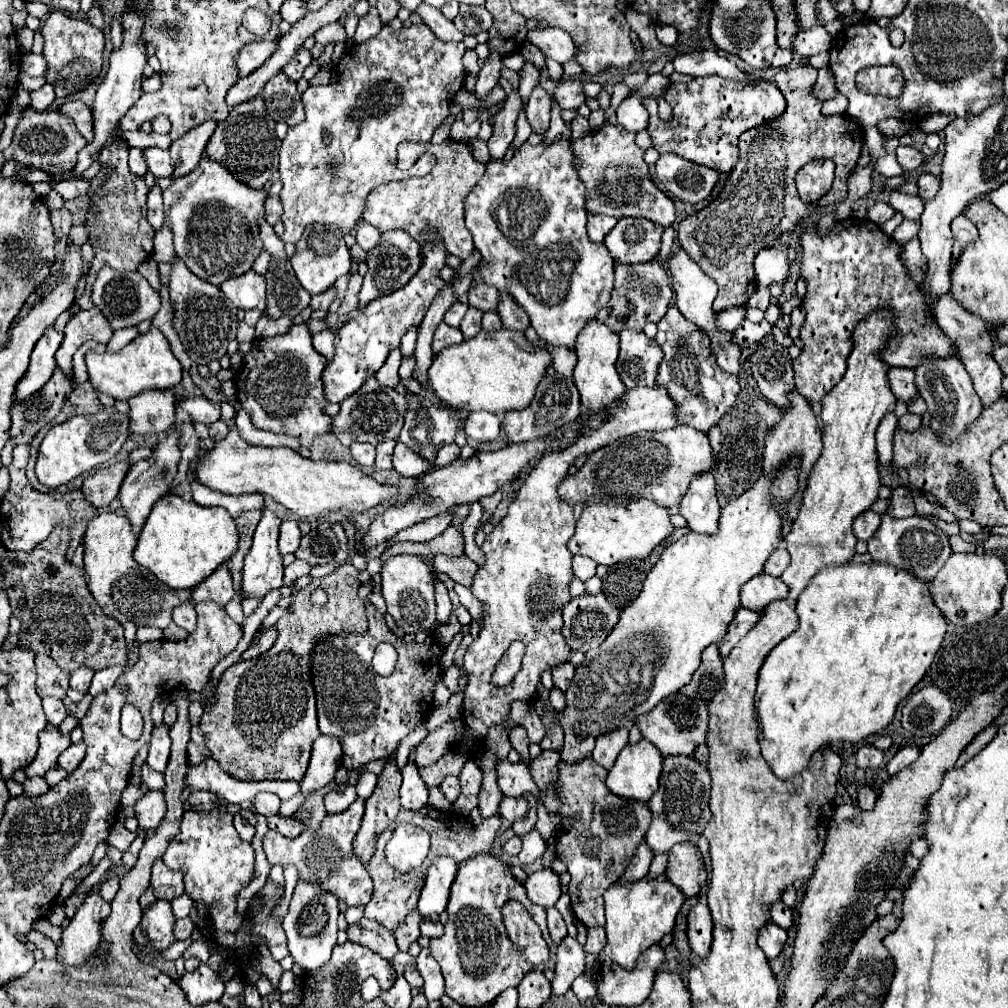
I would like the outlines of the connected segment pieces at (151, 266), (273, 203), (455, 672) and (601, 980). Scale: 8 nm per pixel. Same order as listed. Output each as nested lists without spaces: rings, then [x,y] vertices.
[[[150,258],[148,262],[138,266],[138,272],[148,280],[148,284],[158,292],[160,290],[160,274],[158,274],[158,264]]]
[[[270,196],[266,200],[266,222],[270,226],[274,226],[282,216],[282,202],[280,202],[280,196]]]
[[[452,664],[448,669],[444,671],[443,681],[451,692],[457,692],[458,681],[463,676],[468,678],[466,670],[464,668],[458,670],[458,667]]]
[[[654,944],[652,948],[648,948],[648,952],[642,952],[640,954],[640,960],[636,962],[636,968],[632,970],[626,970],[626,968],[620,968],[620,964],[616,964],[614,960],[608,960],[608,958],[602,958],[598,962],[598,974],[596,974],[596,998],[602,1002],[602,1004],[608,1004],[608,1006],[640,1006],[648,992],[652,990],[652,980],[656,976],[656,968],[664,962],[664,950]]]

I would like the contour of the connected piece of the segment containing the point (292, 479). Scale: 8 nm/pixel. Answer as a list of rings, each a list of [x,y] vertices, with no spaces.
[[[230,424],[230,432],[224,440],[214,442],[214,448],[208,450],[204,454],[204,458],[198,460],[196,468],[194,468],[196,480],[212,490],[218,490],[222,494],[230,494],[230,496],[240,496],[240,494],[268,494],[272,496],[276,502],[284,504],[288,510],[292,510],[294,514],[300,516],[300,520],[310,518],[312,514],[324,514],[330,510],[344,510],[350,514],[362,514],[374,506],[378,506],[380,502],[388,500],[396,500],[398,498],[398,490],[392,486],[382,486],[378,484],[374,478],[366,476],[358,466],[352,466],[348,462],[328,462],[328,460],[320,460],[314,462],[310,458],[302,458],[298,452],[290,450],[290,448],[264,448],[264,446],[252,446],[246,440],[240,438],[238,430],[232,428]]]

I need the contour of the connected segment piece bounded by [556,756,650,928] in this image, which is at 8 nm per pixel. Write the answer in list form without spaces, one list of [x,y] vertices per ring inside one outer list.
[[[584,756],[574,764],[558,762],[556,790],[562,800],[558,814],[570,818],[572,828],[558,834],[556,856],[566,864],[570,874],[568,896],[572,898],[572,912],[586,928],[604,926],[602,892],[620,880],[628,860],[636,852],[636,844],[644,840],[650,826],[650,816],[638,818],[628,800],[608,792],[606,774],[608,770],[596,764],[592,756]]]

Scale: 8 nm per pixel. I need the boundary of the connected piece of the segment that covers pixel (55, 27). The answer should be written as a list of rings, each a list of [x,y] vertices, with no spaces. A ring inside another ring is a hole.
[[[54,10],[46,18],[40,32],[44,36],[42,56],[48,62],[46,82],[54,86],[54,92],[58,98],[66,98],[70,94],[76,94],[78,90],[84,90],[88,84],[92,84],[100,76],[102,52],[104,52],[104,34],[100,28]]]

